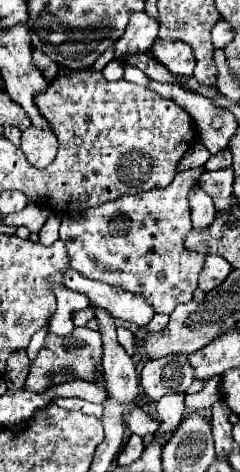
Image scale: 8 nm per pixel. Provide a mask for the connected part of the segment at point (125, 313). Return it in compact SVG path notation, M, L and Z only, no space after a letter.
M69 269L63 277L65 277L65 285L69 289L85 293L89 297L91 305L99 305L99 307L107 309L117 319L125 319L129 323L145 327L151 321L151 317L155 315L153 307L137 293L129 293L125 289L117 289L107 283L91 281L73 269Z

